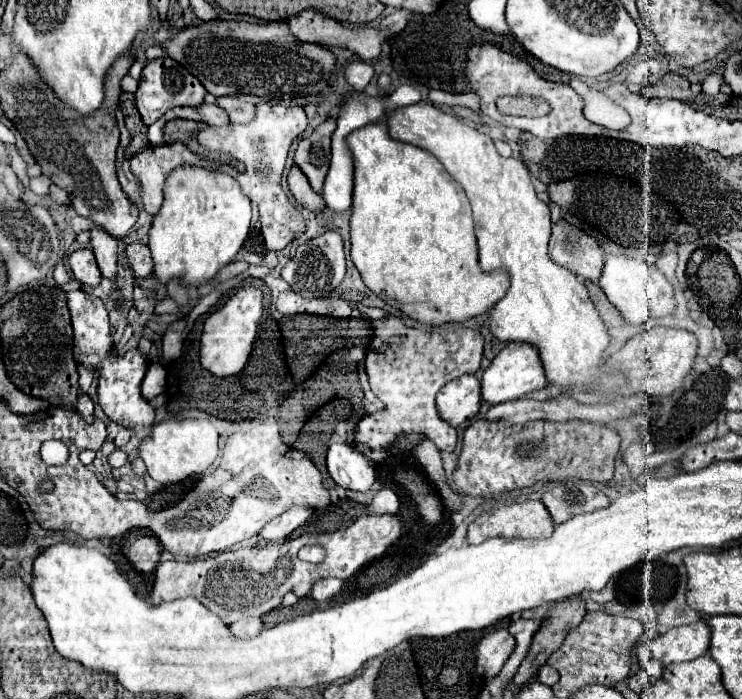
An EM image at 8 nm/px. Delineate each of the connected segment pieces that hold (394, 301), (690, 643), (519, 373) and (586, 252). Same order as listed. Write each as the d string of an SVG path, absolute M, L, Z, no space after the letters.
M386 122L354 130L346 144L354 158L350 256L364 284L384 302L426 324L462 322L492 308L508 290L508 276L504 272L484 274L480 270L470 202L442 164L430 152L390 138Z
M704 618L688 626L670 628L668 632L654 638L650 644L643 643L642 646L636 647L639 666L642 668L639 650L641 649L642 652L643 645L652 652L654 658L662 660L664 664L672 664L672 662L684 662L684 660L694 660L698 656L704 656L708 652L710 636L712 634Z
M512 342L504 350L500 350L500 354L484 370L484 374L482 374L482 400L492 406L492 404L508 402L508 400L524 398L526 394L540 390L540 388L546 388L546 386L548 386L548 380L546 380L546 374L544 374L544 368L542 368L542 362L540 362L536 348L530 344Z
M562 218L552 224L550 258L592 282L598 282L604 264L604 252L598 242Z

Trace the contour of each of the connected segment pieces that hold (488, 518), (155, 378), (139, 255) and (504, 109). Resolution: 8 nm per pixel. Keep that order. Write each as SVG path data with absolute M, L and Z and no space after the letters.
M522 502L522 504L508 504L508 506L500 506L494 508L492 512L484 512L480 514L470 526L468 526L468 536L466 542L468 544L480 544L488 538L548 538L552 534L554 526L552 526L552 518L546 510L546 506L542 502Z
M150 364L148 372L144 376L144 382L142 382L144 398L152 400L154 396L164 392L164 386L166 386L166 370L160 364Z
M140 240L124 244L124 258L122 264L134 272L136 280L144 280L152 274L152 258L150 248Z
M500 98L498 100L498 110L502 114L510 114L510 116L542 116L548 114L548 104L540 98Z

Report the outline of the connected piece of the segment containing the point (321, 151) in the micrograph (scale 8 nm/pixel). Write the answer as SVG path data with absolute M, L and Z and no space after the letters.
M334 122L320 124L308 138L298 142L294 164L304 172L314 192L322 192L322 182L330 162L330 136L336 130Z

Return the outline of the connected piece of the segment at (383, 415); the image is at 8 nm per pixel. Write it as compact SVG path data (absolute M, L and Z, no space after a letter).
M388 316L372 322L376 336L368 350L364 368L370 380L372 392L386 404L382 412L364 416L356 426L354 446L360 452L380 454L390 446L400 434L424 434L442 452L452 452L456 448L456 428L440 418L436 410L436 394L450 380L474 372L480 368L484 338L478 330L458 326L454 330L424 330L410 328L400 318Z

